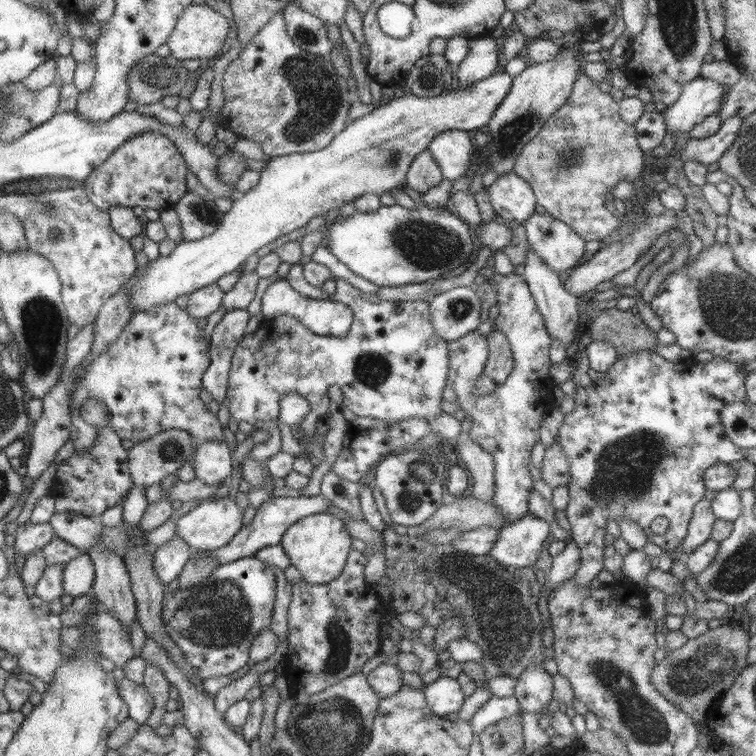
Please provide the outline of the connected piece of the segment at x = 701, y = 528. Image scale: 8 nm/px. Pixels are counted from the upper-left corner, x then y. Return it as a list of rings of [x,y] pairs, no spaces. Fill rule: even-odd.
[[[701,499],[691,512],[691,520],[689,520],[687,535],[683,538],[679,548],[682,557],[687,553],[691,553],[697,546],[700,546],[705,540],[709,539],[715,515],[711,511],[710,502]]]

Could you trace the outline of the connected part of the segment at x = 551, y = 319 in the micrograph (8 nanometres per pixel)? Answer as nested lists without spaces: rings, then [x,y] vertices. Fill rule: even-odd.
[[[529,244],[527,245],[527,258],[524,265],[525,268],[523,268],[522,278],[528,285],[528,290],[531,296],[533,296],[537,311],[543,318],[547,333],[551,336],[552,340],[557,340],[563,346],[563,349],[572,356],[576,328],[583,317],[581,309],[578,308],[578,298],[572,296],[565,290],[561,280],[562,277],[555,275],[551,270],[547,269],[545,264],[542,264],[540,258],[532,252],[533,248]]]

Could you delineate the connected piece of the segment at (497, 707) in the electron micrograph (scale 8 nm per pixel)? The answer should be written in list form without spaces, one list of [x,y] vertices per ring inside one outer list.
[[[491,695],[491,698],[485,704],[481,704],[475,711],[475,714],[471,715],[471,718],[468,720],[472,733],[479,735],[490,724],[515,714],[515,710],[520,710],[520,708],[514,695],[507,697]]]

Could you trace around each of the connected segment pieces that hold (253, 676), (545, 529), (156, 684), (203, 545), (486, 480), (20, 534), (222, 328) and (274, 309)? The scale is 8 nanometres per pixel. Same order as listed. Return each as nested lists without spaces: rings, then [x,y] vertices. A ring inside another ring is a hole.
[[[287,638],[281,639],[281,641],[277,643],[275,652],[273,652],[269,658],[252,664],[245,675],[236,678],[234,681],[231,681],[231,683],[218,689],[217,692],[211,696],[215,710],[223,715],[228,706],[243,699],[245,692],[259,682],[259,676],[261,676],[261,674],[269,672],[269,670],[273,671],[277,663],[282,661],[285,652],[287,652]]]
[[[525,514],[499,529],[498,541],[488,555],[505,567],[531,567],[546,546],[550,528],[545,520],[537,518],[535,514]]]
[[[145,662],[143,671],[143,686],[153,698],[154,707],[147,719],[146,725],[151,728],[162,724],[163,714],[165,714],[165,702],[169,698],[167,688],[169,683],[165,679],[165,673],[157,665]]]
[[[225,496],[217,500],[203,500],[191,511],[188,511],[176,521],[175,535],[187,544],[191,550],[212,551],[225,546],[233,539],[236,532],[242,527],[242,513],[235,501]]]
[[[460,430],[455,439],[459,445],[459,458],[465,464],[475,485],[468,493],[481,501],[491,501],[494,486],[492,455],[479,444],[475,444],[463,430]]]
[[[29,520],[18,526],[14,532],[14,550],[21,556],[29,556],[33,550],[42,550],[54,537],[48,522],[31,524]]]
[[[247,310],[227,311],[213,331],[208,348],[209,364],[202,376],[202,388],[220,404],[228,388],[228,370],[233,351],[246,335],[245,328],[250,318]]]
[[[286,280],[275,281],[269,284],[261,298],[261,311],[265,320],[275,319],[277,316],[290,315],[304,328],[317,336],[345,338],[353,321],[353,313],[345,305],[332,300],[315,300],[299,295],[291,288]]]

